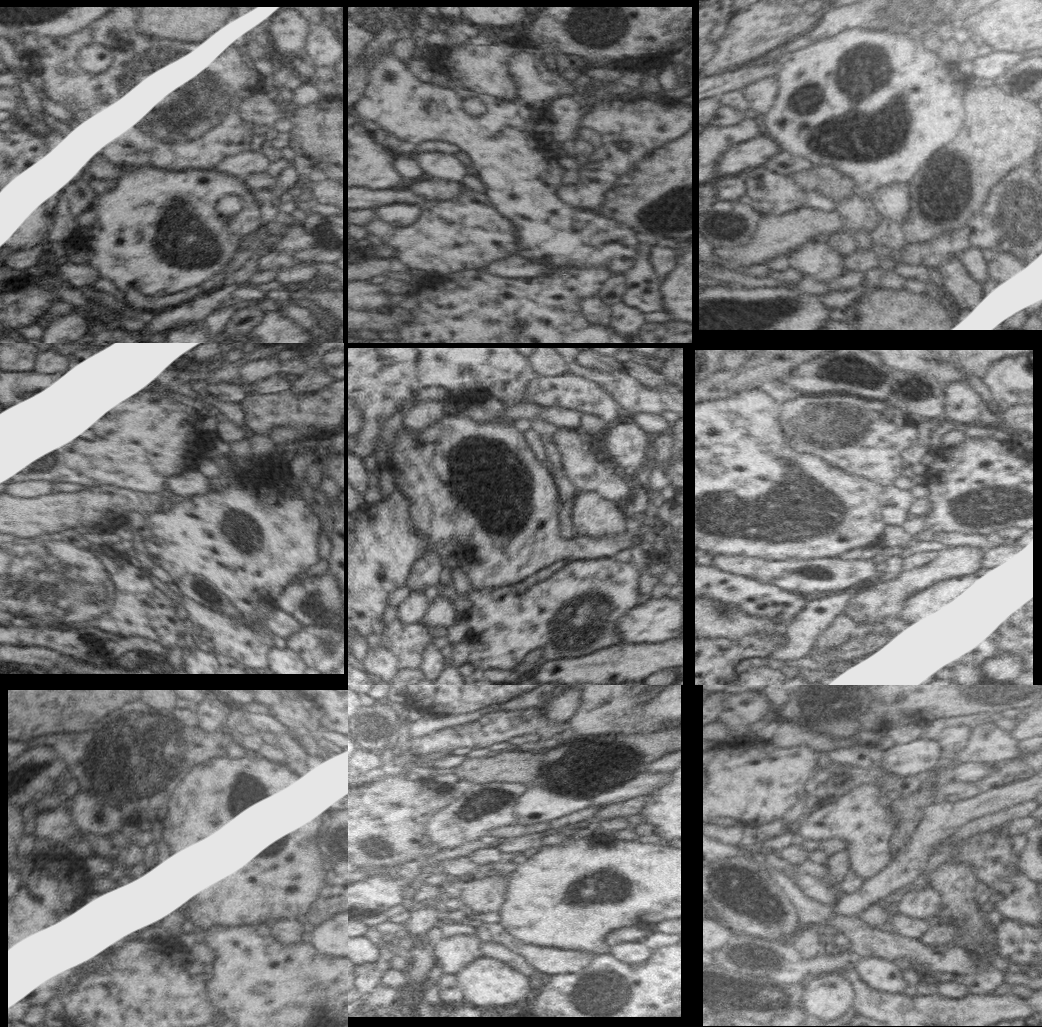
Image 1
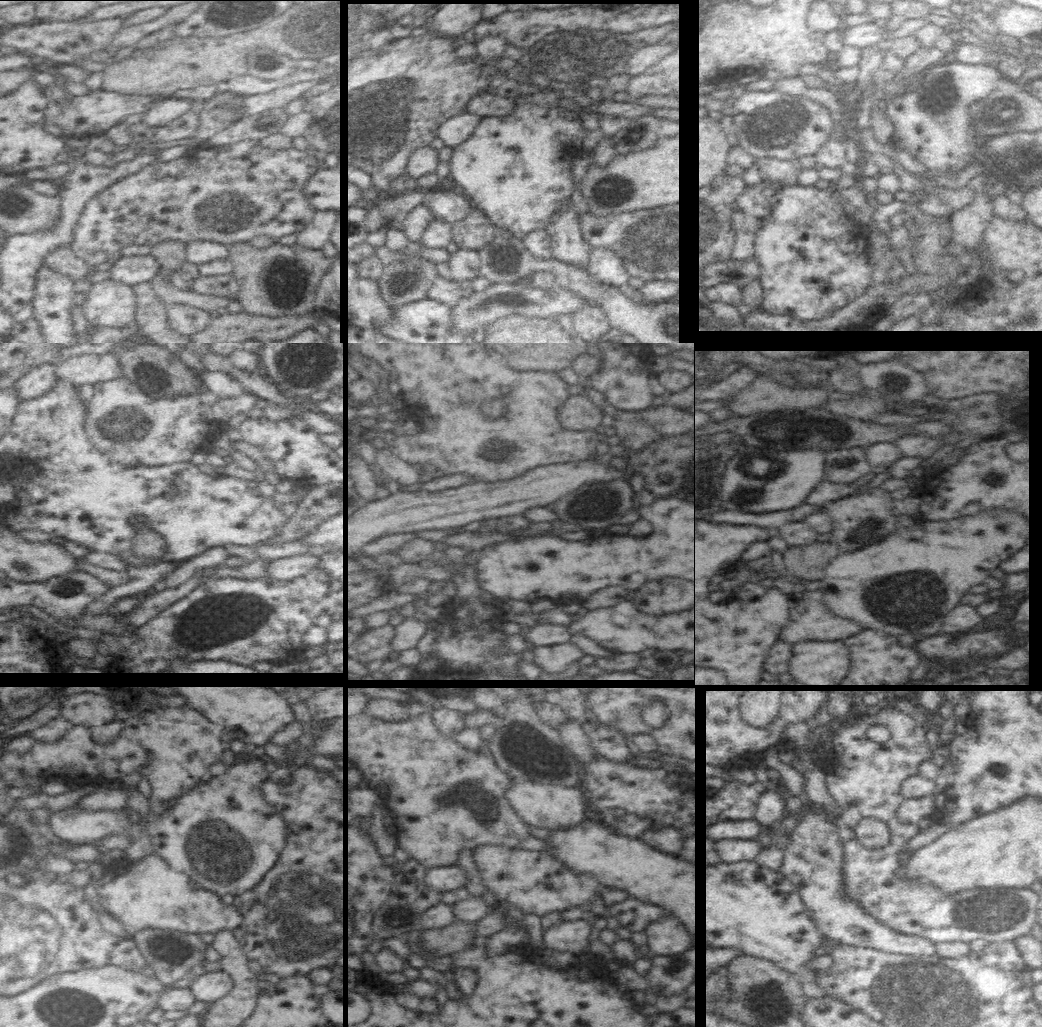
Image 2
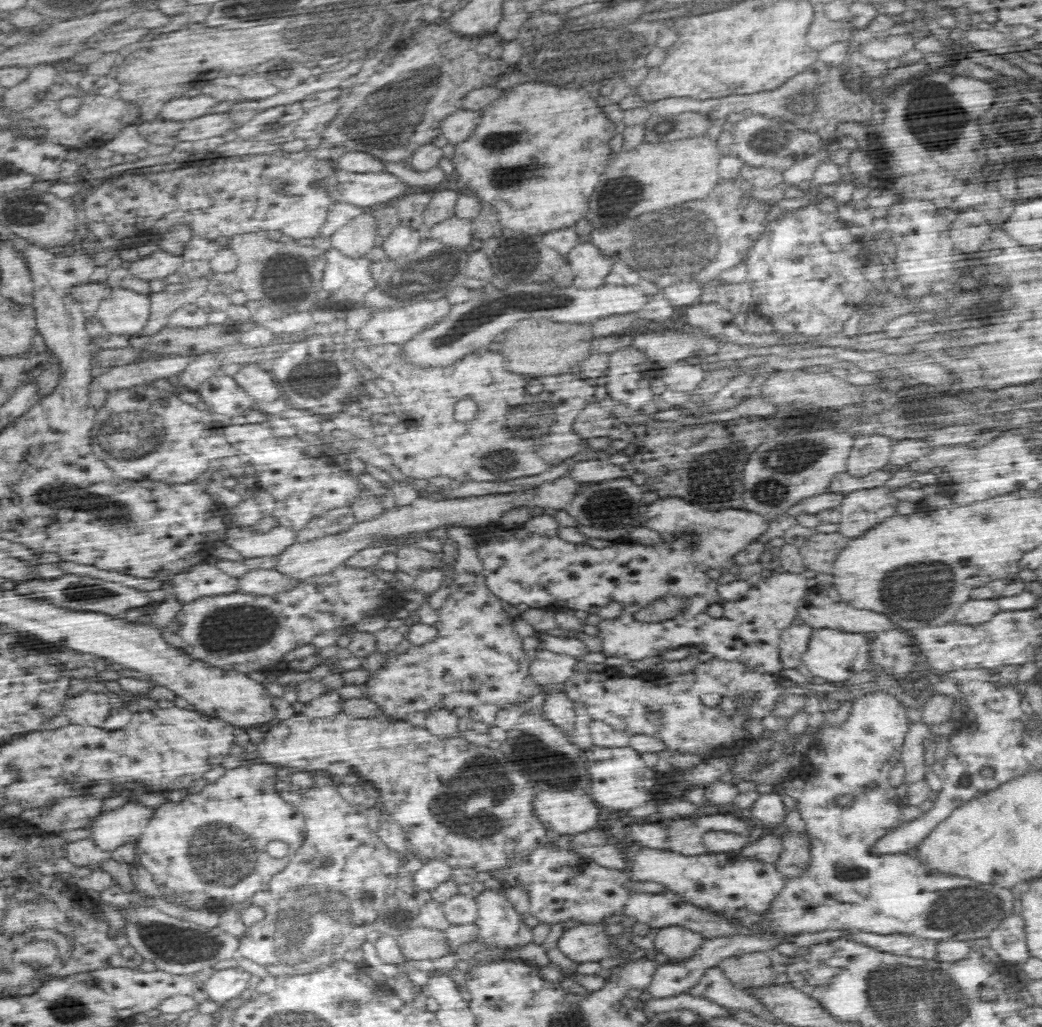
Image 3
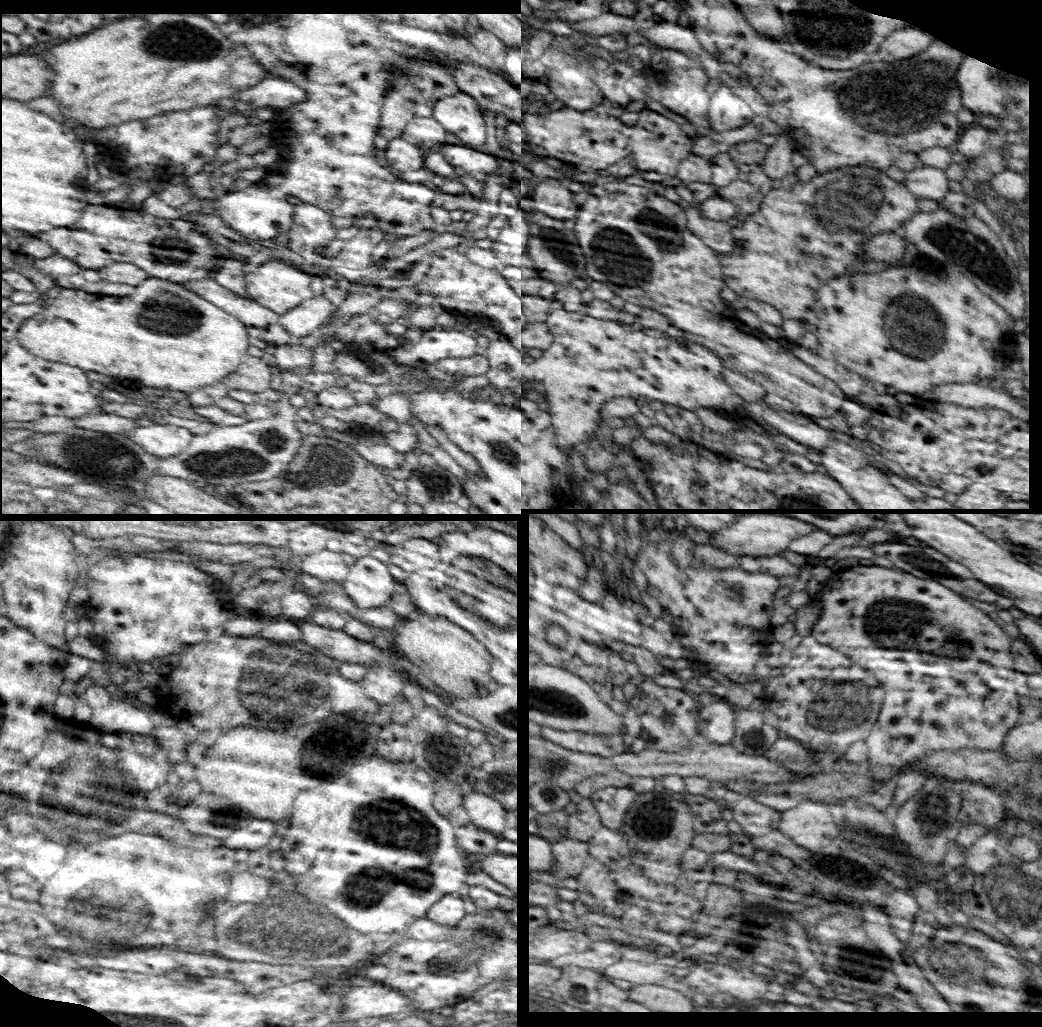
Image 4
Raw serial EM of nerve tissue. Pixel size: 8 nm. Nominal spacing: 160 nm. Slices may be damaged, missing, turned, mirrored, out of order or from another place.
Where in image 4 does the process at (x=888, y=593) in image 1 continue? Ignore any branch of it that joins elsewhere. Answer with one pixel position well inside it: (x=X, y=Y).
(x=770, y=533)

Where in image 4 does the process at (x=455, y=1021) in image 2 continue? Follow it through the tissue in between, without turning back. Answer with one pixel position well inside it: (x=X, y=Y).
(x=726, y=112)

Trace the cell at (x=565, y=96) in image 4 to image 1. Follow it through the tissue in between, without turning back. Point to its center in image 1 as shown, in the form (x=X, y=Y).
(x=661, y=620)

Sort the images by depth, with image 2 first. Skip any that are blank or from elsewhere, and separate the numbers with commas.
2, 3, 4, 1

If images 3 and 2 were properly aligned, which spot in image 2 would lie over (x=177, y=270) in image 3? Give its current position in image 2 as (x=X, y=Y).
(x=169, y=271)

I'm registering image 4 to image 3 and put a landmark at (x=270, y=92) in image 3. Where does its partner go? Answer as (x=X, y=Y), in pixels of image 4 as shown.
(x=595, y=986)

